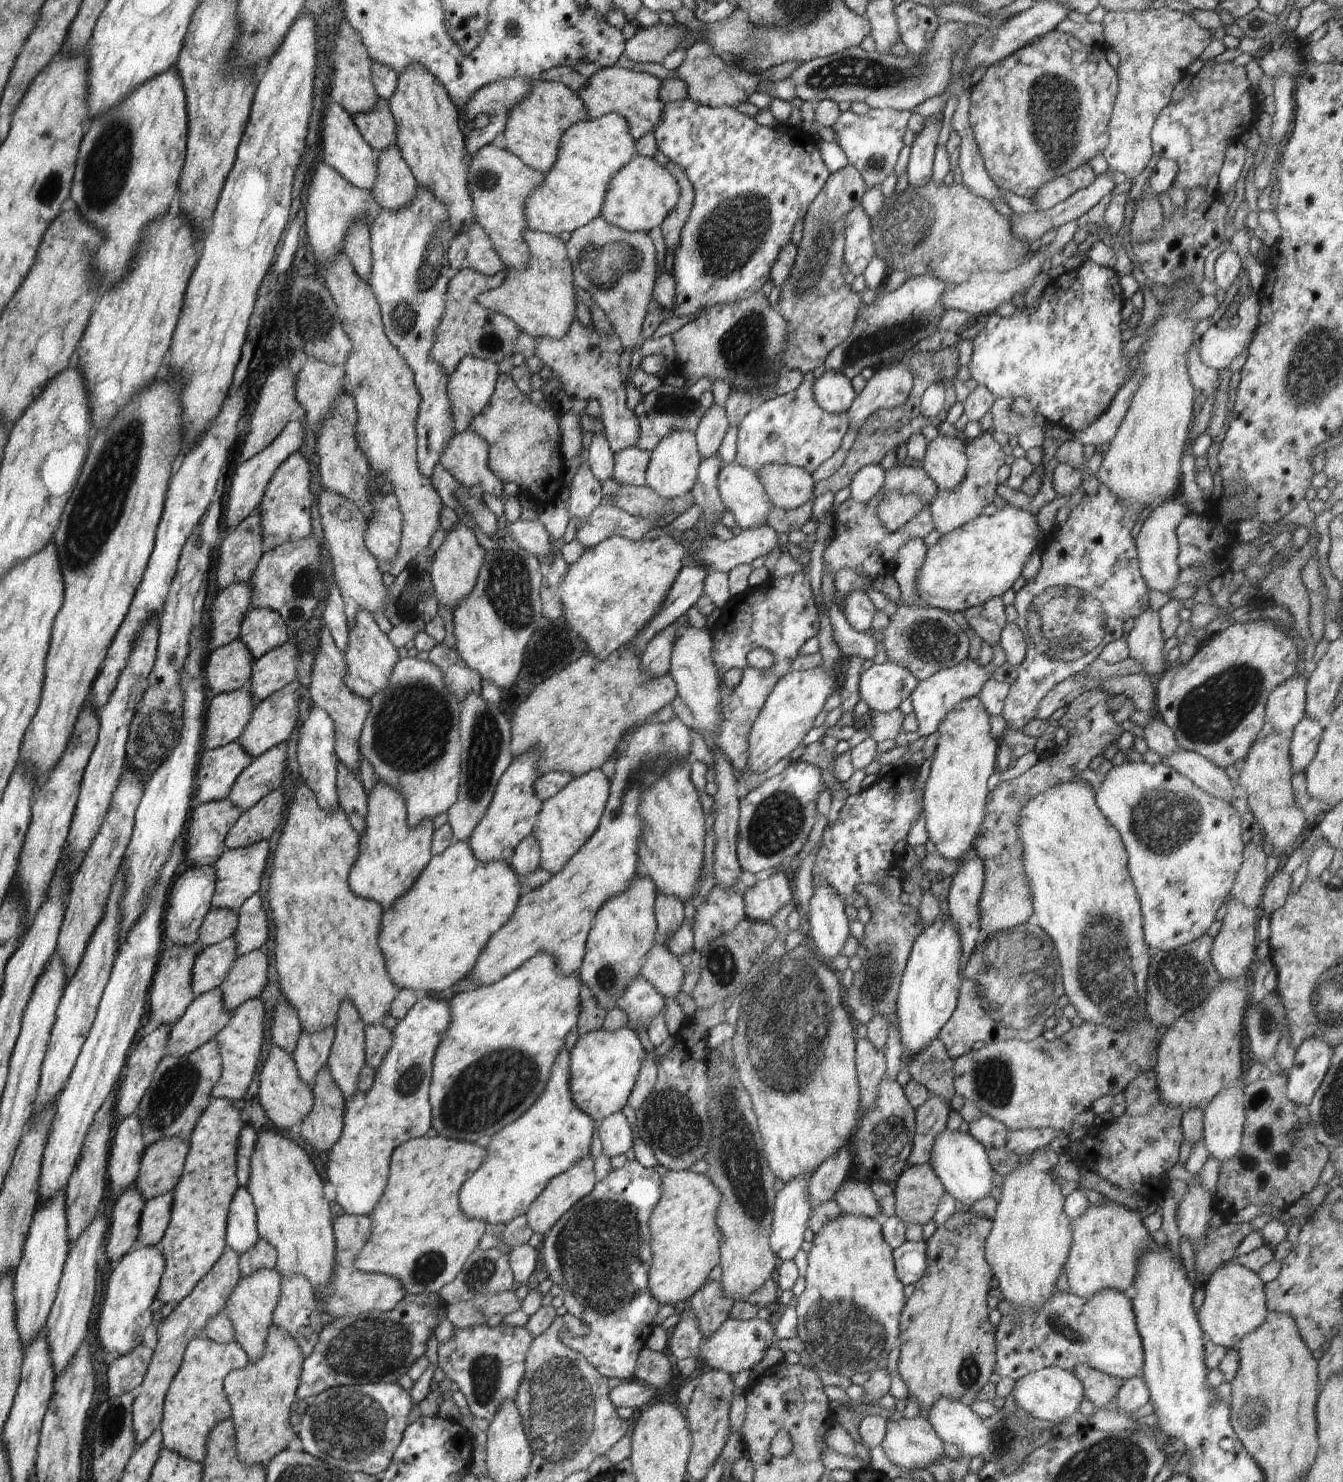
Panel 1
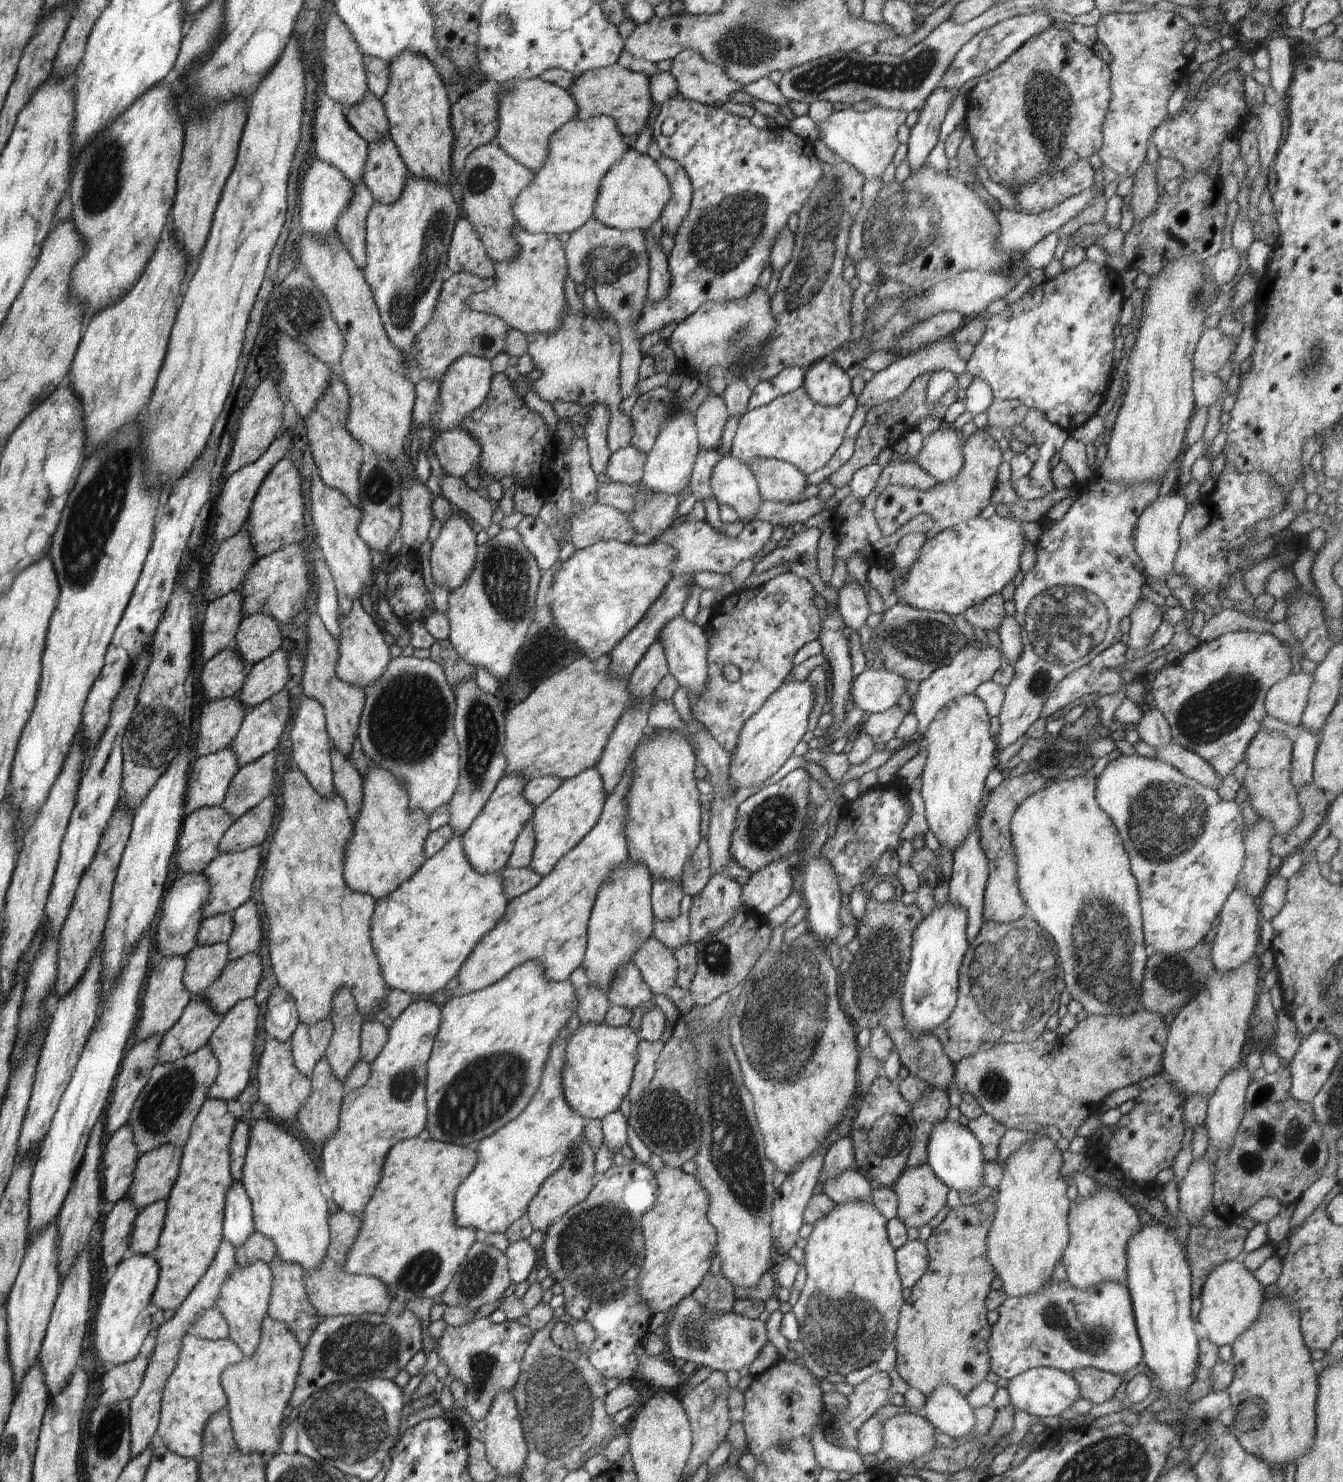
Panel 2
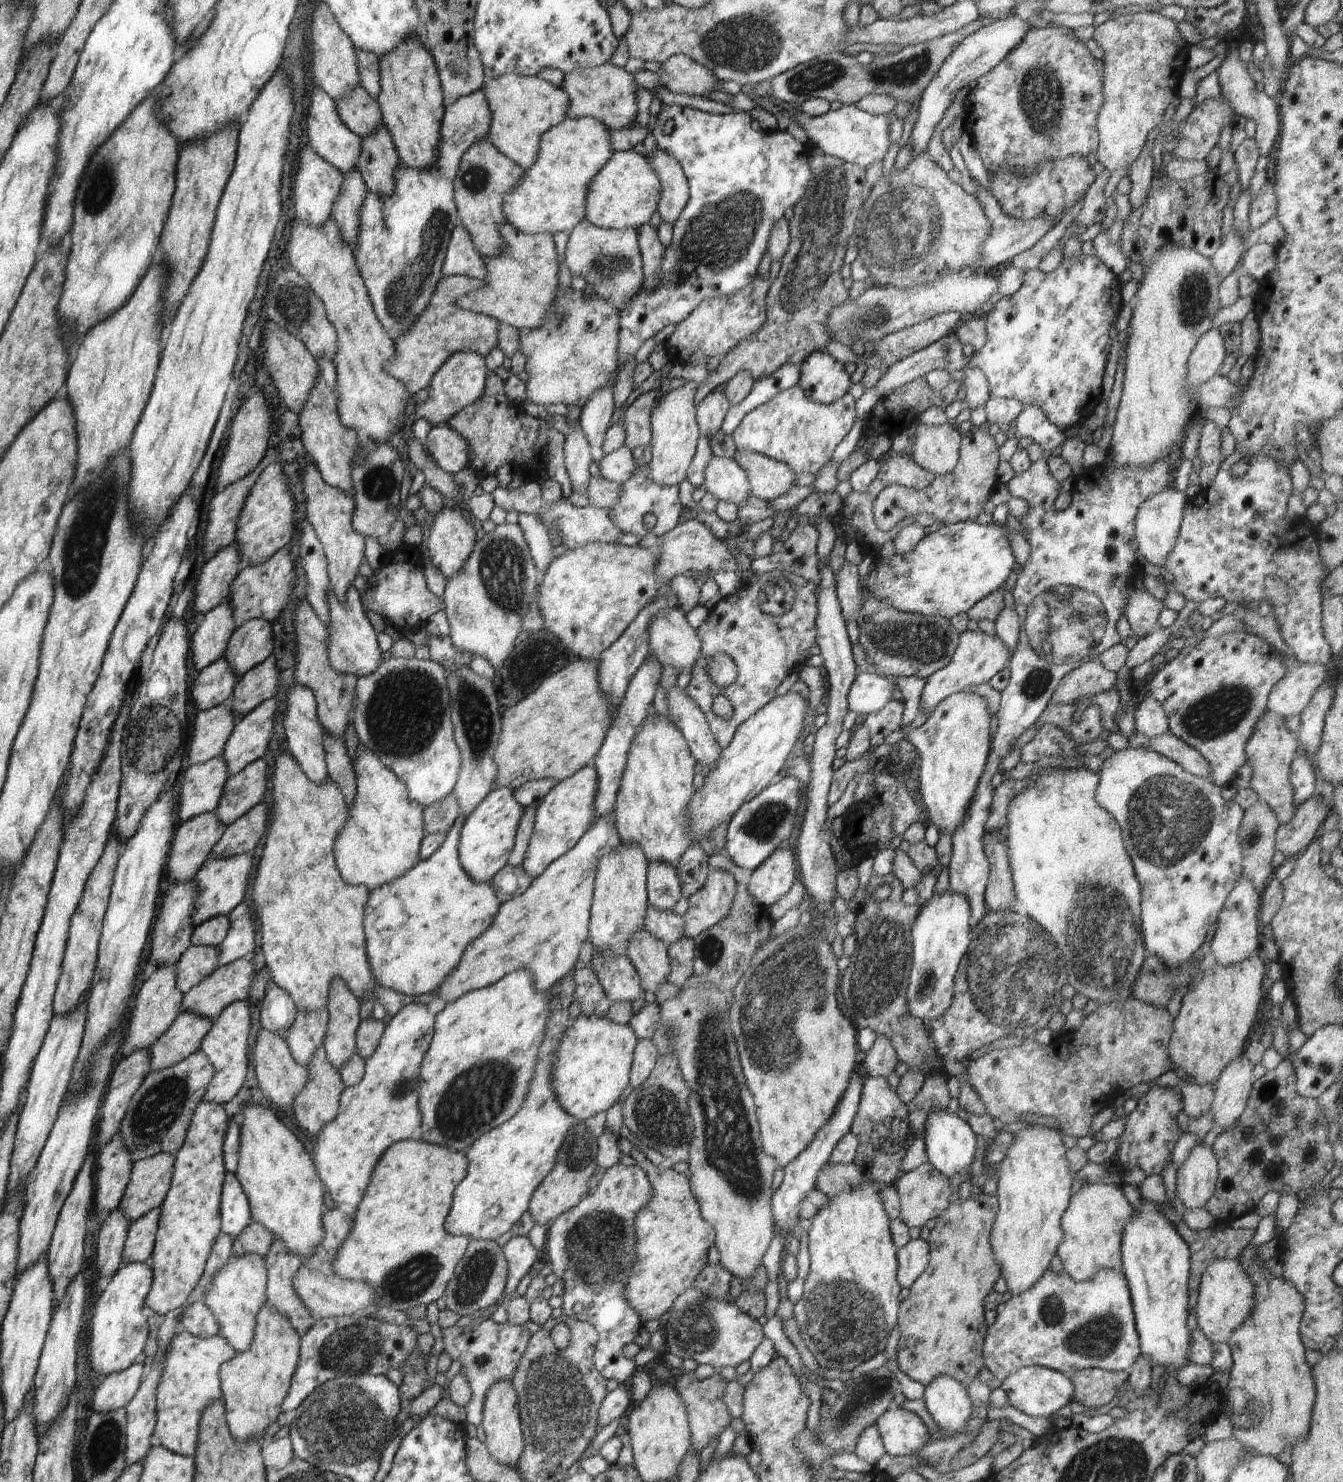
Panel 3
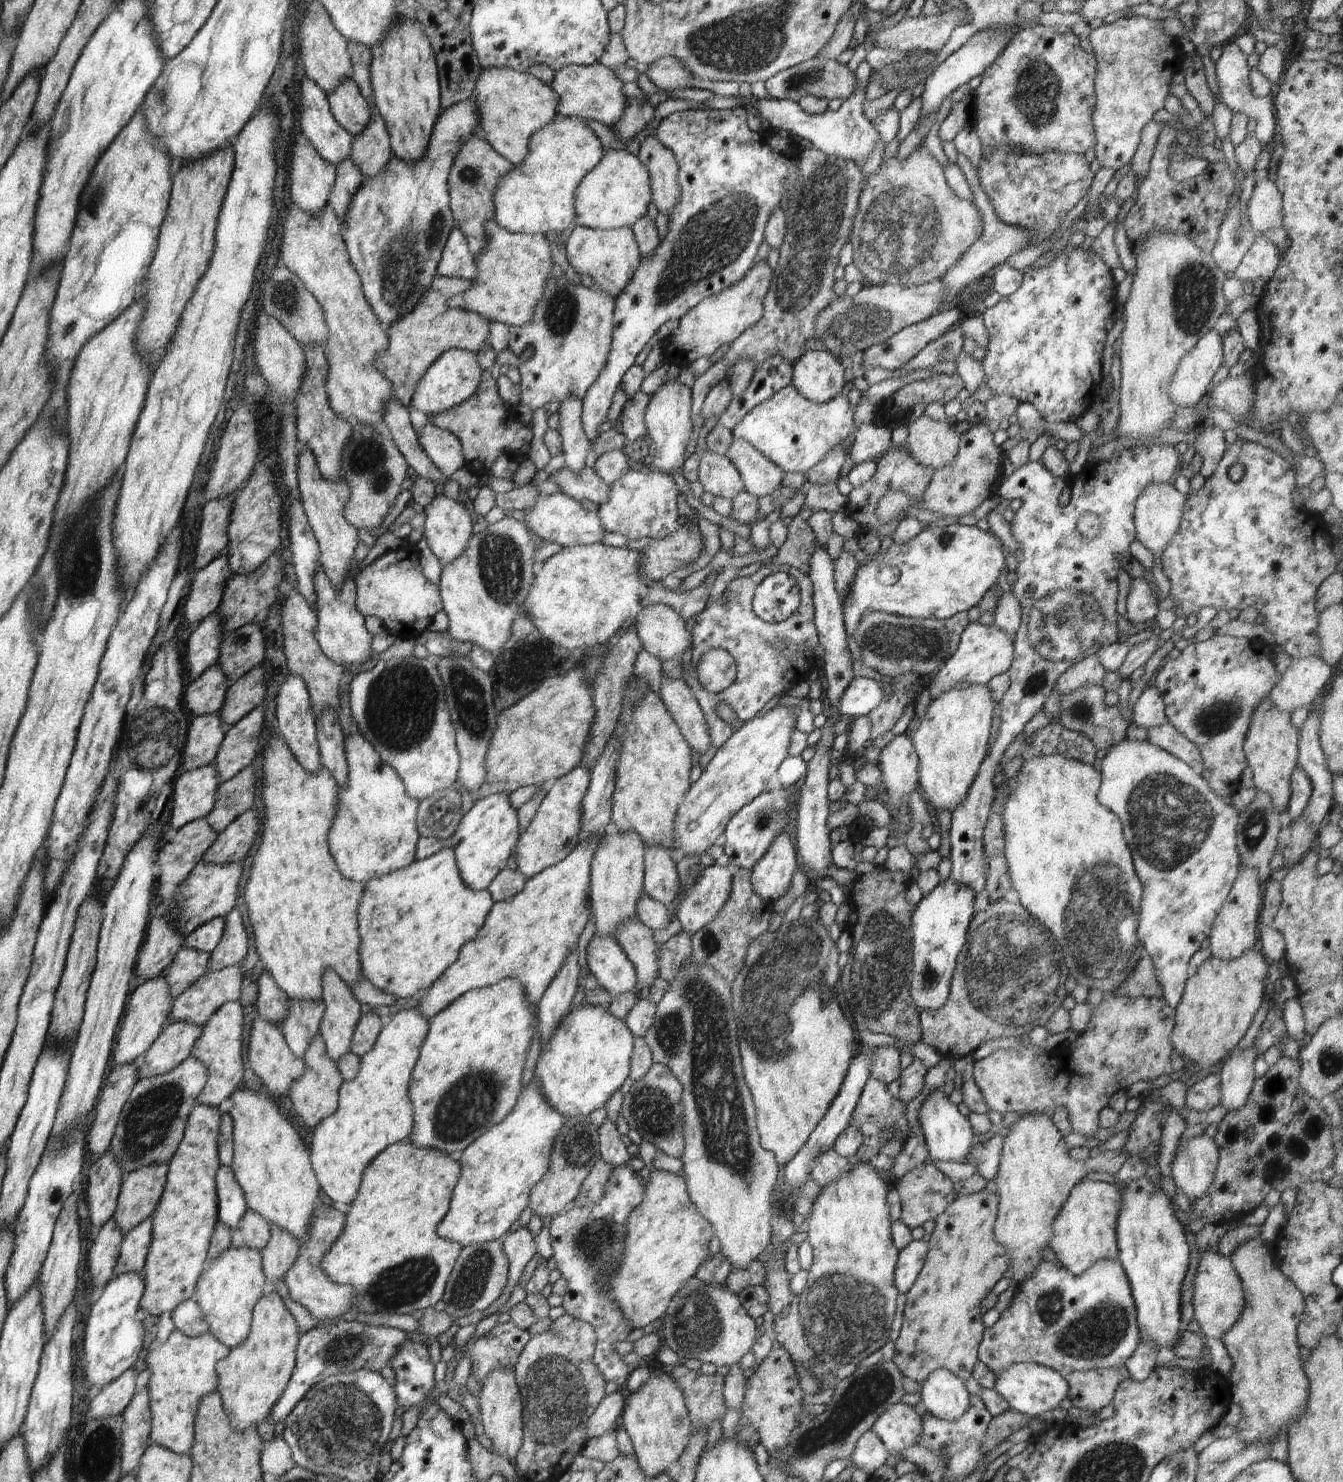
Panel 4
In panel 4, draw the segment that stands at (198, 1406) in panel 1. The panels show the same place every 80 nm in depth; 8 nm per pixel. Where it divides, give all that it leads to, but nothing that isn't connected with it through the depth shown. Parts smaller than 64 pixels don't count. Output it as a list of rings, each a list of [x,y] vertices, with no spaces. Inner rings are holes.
[[[175,1329],[165,1342],[154,1339],[148,1346],[145,1362],[150,1370],[147,1383],[151,1414],[150,1443],[178,1454],[189,1454],[194,1442],[194,1419],[200,1398],[217,1390],[216,1365],[226,1358],[229,1348],[206,1331],[188,1337]]]

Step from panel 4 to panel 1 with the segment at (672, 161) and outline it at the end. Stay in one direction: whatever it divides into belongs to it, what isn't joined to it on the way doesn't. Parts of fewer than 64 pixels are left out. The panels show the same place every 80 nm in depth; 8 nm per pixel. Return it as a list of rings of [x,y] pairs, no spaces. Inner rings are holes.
[[[669,161],[664,168],[672,174],[680,187],[680,196],[676,206],[668,212],[660,224],[661,232],[667,248],[675,250],[680,242],[680,235],[684,223],[688,220],[694,200],[694,189],[687,174],[680,168],[680,165]]]

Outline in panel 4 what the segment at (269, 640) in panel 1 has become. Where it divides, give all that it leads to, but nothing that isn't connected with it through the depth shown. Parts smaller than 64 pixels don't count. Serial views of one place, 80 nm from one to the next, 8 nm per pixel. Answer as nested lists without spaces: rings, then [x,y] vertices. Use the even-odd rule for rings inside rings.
[[[256,624],[244,625],[224,634],[219,646],[217,665],[230,681],[237,681],[264,660],[264,642]]]

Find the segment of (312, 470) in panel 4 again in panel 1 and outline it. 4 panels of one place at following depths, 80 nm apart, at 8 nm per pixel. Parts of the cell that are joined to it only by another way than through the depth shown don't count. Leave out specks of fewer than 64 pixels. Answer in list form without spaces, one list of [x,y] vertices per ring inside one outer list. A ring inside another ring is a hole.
[[[323,486],[318,494],[318,502],[320,522],[324,532],[323,551],[329,554],[333,578],[343,598],[346,620],[348,626],[353,627],[358,609],[374,614],[375,610],[383,609],[389,603],[388,587],[382,583],[383,572],[379,569],[380,560],[372,556],[365,545],[367,518],[360,509],[345,496]]]

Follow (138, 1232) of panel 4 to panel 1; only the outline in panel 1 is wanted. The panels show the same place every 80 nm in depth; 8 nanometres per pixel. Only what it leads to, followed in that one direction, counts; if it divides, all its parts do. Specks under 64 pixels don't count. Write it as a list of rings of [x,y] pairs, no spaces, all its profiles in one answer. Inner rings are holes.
[[[168,1191],[145,1202],[141,1210],[136,1246],[159,1246],[171,1220],[173,1192]]]

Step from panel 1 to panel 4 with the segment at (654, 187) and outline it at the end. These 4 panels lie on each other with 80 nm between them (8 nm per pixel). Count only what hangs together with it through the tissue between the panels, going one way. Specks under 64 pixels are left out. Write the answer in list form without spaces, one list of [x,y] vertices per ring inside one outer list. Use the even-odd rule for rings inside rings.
[[[626,149],[605,151],[600,162],[581,178],[574,194],[574,226],[602,230],[629,227],[647,214],[648,204],[653,200],[647,168]]]

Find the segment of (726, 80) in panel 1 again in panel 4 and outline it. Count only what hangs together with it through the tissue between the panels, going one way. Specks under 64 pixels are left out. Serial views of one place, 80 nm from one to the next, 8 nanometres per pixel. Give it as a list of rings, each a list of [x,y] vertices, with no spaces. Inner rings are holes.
[[[664,57],[651,62],[646,70],[650,82],[661,91],[673,91],[675,88],[686,88],[689,80],[696,76],[683,69],[681,61]]]

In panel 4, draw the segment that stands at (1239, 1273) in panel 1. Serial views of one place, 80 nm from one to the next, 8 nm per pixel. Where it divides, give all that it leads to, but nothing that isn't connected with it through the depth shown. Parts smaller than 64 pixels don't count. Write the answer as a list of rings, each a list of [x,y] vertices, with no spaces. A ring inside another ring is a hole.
[[[1228,1221],[1224,1224],[1204,1225],[1195,1236],[1195,1247],[1199,1253],[1198,1268],[1193,1280],[1193,1318],[1207,1337],[1221,1338],[1234,1326],[1244,1308],[1243,1284],[1232,1264],[1231,1258],[1220,1254],[1214,1238],[1228,1231]]]

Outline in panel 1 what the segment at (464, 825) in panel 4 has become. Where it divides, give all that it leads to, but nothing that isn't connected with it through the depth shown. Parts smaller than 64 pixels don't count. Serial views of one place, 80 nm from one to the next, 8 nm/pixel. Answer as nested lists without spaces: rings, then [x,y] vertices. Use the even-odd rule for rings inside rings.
[[[531,749],[512,760],[497,782],[491,803],[466,841],[481,863],[508,862],[520,841],[533,831],[544,802],[535,795],[533,790],[533,782],[540,776],[535,766],[541,759],[542,753],[543,751]]]

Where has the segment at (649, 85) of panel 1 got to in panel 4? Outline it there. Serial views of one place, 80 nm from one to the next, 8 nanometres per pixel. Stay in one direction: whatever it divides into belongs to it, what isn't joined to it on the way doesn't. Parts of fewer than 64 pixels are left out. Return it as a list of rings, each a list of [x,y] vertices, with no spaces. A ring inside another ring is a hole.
[[[599,62],[591,65],[571,64],[554,72],[550,86],[559,98],[556,105],[558,117],[592,118],[606,126],[612,126],[622,117],[626,98],[622,94],[623,82],[609,67]]]

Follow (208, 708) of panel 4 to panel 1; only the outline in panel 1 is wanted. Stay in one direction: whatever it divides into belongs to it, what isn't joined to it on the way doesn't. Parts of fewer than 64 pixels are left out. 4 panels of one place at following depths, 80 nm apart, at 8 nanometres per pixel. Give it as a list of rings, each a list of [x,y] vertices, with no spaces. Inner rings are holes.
[[[238,639],[210,652],[204,679],[208,692],[219,695],[245,688],[251,679],[255,660]]]

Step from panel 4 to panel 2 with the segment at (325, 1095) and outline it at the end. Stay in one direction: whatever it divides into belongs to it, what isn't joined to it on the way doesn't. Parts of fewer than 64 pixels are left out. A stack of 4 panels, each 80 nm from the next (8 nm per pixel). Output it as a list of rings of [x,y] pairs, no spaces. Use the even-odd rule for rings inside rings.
[[[325,1056],[320,1058],[314,1065],[312,1072],[309,1074],[309,1081],[312,1089],[307,1101],[298,1109],[295,1120],[300,1125],[300,1128],[302,1128],[302,1132],[304,1132],[308,1138],[311,1138],[317,1144],[317,1147],[320,1147],[337,1129],[341,1102],[347,1091],[347,1087],[339,1078],[335,1077]]]

